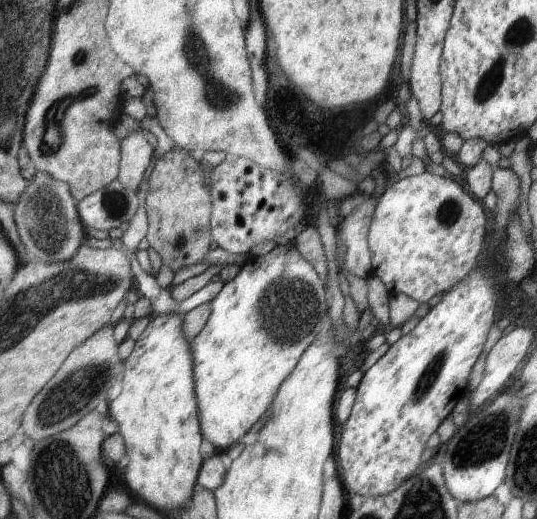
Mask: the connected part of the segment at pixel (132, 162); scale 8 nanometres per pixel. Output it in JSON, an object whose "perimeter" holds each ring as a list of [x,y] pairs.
{"perimeter":[[[140,126],[130,135],[122,140],[122,160],[119,166],[118,180],[136,191],[146,168],[150,166],[150,158],[152,158],[152,146],[146,142],[144,138],[145,130]]]}

